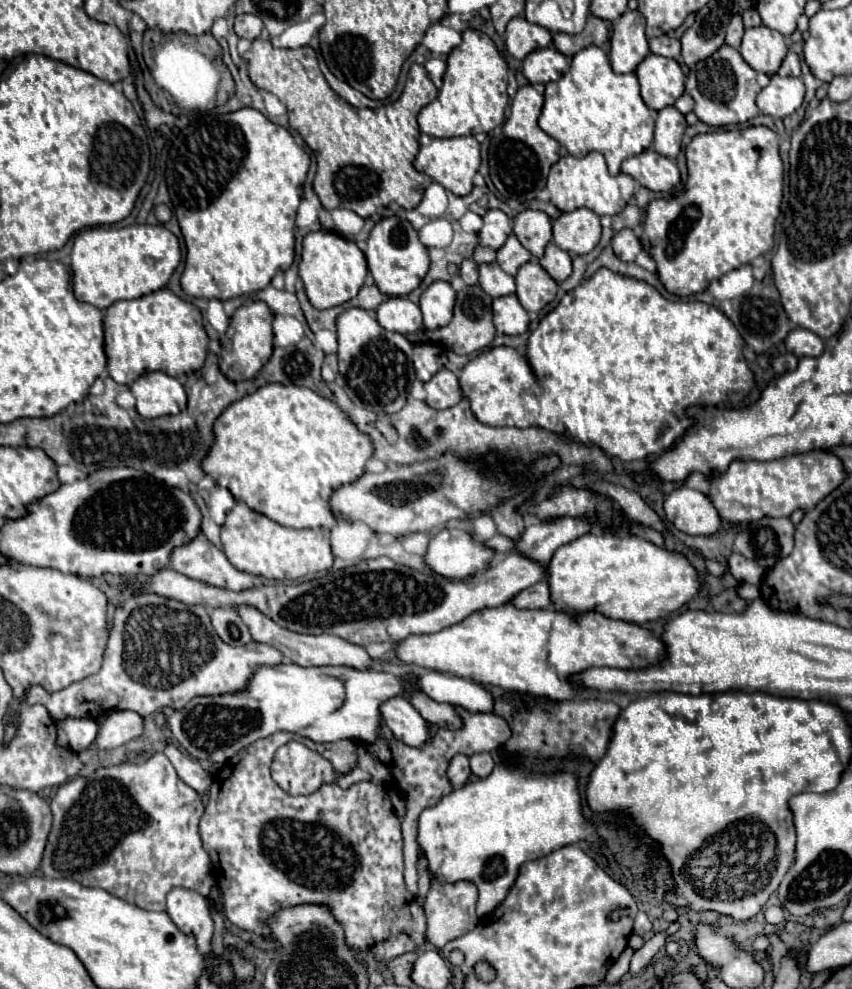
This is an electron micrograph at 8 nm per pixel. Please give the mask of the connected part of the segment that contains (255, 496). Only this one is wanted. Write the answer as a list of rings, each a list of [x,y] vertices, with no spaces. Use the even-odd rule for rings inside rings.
[[[266,384],[254,394],[230,404],[214,424],[216,442],[202,462],[202,468],[220,486],[228,488],[236,498],[252,510],[288,528],[332,528],[340,518],[328,506],[332,492],[344,484],[356,482],[364,474],[366,462],[372,458],[372,440],[336,406],[304,386]]]

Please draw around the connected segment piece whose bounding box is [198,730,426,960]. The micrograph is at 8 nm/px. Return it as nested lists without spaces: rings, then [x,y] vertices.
[[[276,732],[268,738],[260,738],[256,742],[252,742],[250,746],[246,746],[244,750],[240,750],[236,756],[232,756],[226,766],[222,770],[218,770],[214,776],[220,776],[220,778],[214,778],[212,786],[210,786],[210,792],[208,792],[208,804],[206,804],[206,810],[200,818],[200,838],[202,838],[202,846],[206,848],[206,852],[210,854],[212,858],[212,864],[214,864],[214,876],[216,876],[216,882],[222,890],[222,898],[224,898],[224,912],[228,916],[228,920],[232,924],[236,924],[238,928],[246,930],[246,932],[252,932],[256,936],[268,936],[270,934],[270,928],[266,926],[268,918],[272,918],[278,910],[282,908],[288,908],[288,906],[298,906],[298,904],[322,904],[322,906],[328,906],[332,916],[336,918],[336,922],[340,922],[340,926],[344,928],[344,940],[348,942],[348,946],[352,946],[354,950],[358,952],[364,952],[364,954],[372,954],[376,960],[390,960],[390,958],[396,958],[400,954],[406,954],[406,952],[418,952],[424,944],[426,944],[426,916],[424,916],[424,910],[420,906],[418,910],[418,898],[416,894],[412,894],[406,884],[404,884],[404,876],[402,876],[402,834],[400,834],[400,818],[396,816],[394,812],[394,806],[390,802],[390,798],[386,796],[386,790],[382,786],[376,786],[374,782],[358,782],[358,784],[352,784],[350,788],[340,788],[338,784],[324,784],[320,786],[320,790],[316,790],[314,794],[310,796],[290,796],[286,794],[270,776],[270,764],[272,764],[272,756],[274,752],[284,746],[286,742],[290,740],[298,740],[302,744],[306,744],[310,750],[316,750],[320,756],[324,756],[328,762],[332,762],[334,770],[344,774],[344,772],[350,772],[356,768],[356,742],[352,740],[342,740],[342,742],[330,742],[330,744],[318,744],[318,742],[312,742],[308,738],[302,738],[298,734],[292,734],[292,732]]]

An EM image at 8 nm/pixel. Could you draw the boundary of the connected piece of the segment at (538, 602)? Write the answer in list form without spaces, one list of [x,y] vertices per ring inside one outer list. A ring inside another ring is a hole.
[[[542,580],[526,590],[522,590],[518,596],[512,598],[512,604],[516,608],[550,608],[550,590],[548,590],[548,582]]]

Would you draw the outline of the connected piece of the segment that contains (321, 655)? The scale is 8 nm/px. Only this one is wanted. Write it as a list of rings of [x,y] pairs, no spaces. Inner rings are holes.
[[[236,606],[234,610],[236,610],[236,614],[240,614],[242,622],[250,628],[250,634],[256,642],[278,648],[280,652],[284,652],[288,662],[294,662],[298,666],[352,666],[352,668],[364,670],[364,668],[370,668],[370,664],[372,664],[370,656],[366,654],[366,650],[362,646],[350,644],[338,636],[330,636],[330,634],[312,636],[312,634],[298,634],[292,630],[286,630],[252,606]]]

